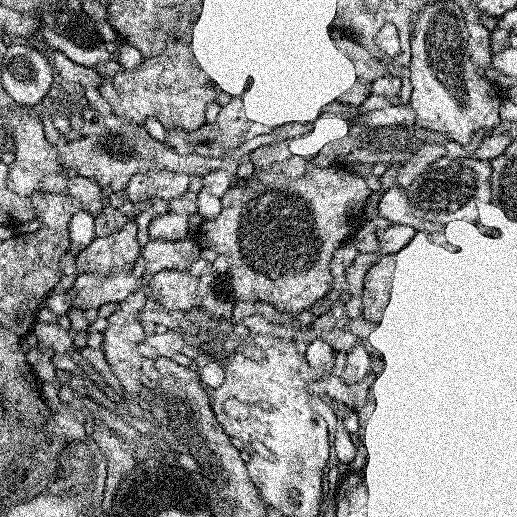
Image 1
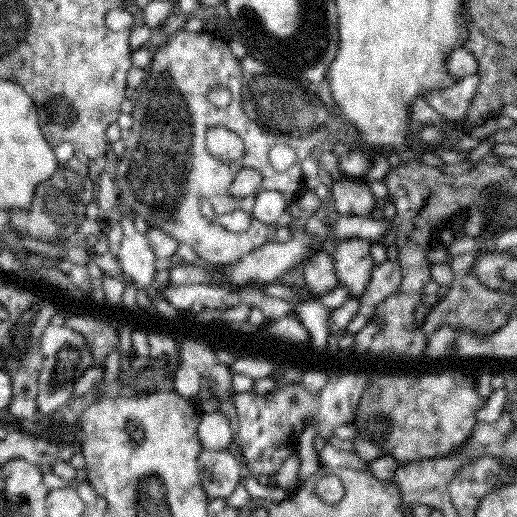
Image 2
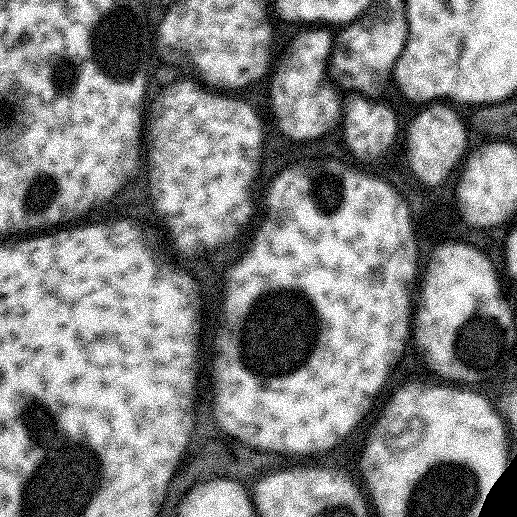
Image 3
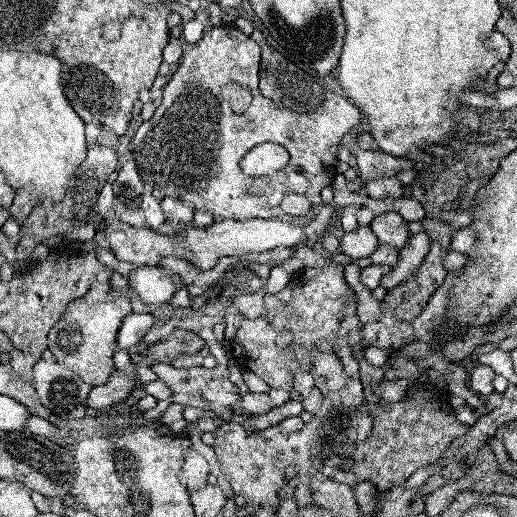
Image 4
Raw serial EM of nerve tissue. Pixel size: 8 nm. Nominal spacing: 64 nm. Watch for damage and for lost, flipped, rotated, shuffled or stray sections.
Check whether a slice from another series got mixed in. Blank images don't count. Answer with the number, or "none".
3

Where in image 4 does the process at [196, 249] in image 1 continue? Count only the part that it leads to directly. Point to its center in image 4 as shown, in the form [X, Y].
[390, 228]

